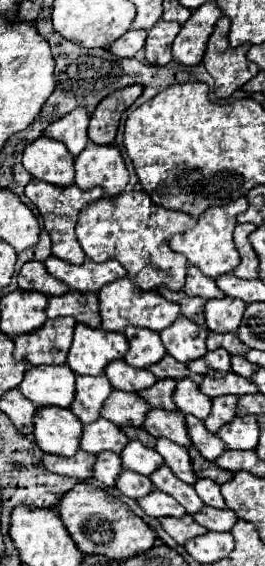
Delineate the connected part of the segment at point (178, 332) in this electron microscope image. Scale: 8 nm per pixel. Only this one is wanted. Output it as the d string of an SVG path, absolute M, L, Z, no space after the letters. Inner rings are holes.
M179 317L165 331L161 331L161 341L169 355L173 355L181 363L189 363L207 353L207 331L207 327L199 327L187 317Z

